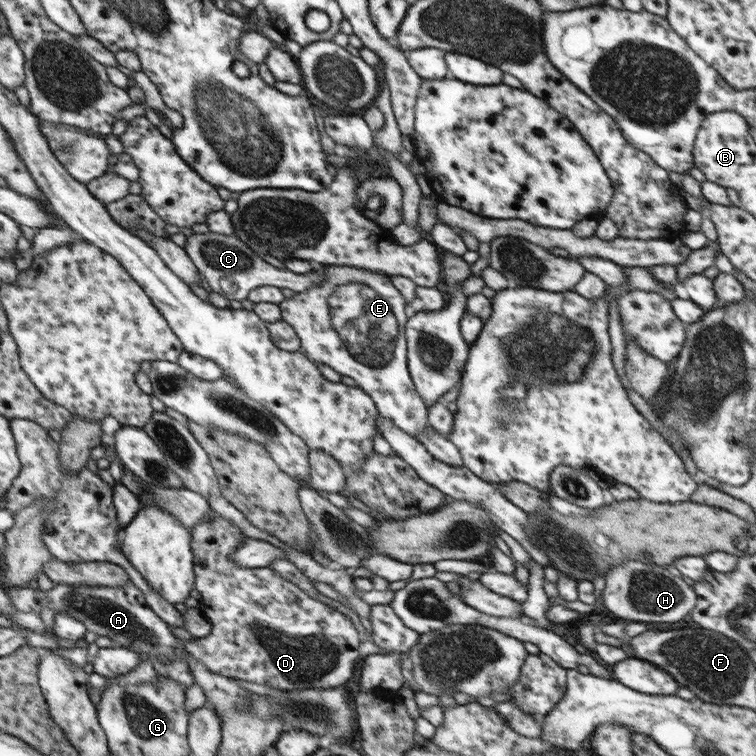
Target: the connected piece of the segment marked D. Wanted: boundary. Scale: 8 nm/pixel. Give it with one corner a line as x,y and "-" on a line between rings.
211,509
210,515
194,527
191,533
193,552
194,588
200,593
202,614
211,624
210,634
202,638
184,640
185,650
209,671
233,679
267,684
278,690
304,690
305,688
336,688
351,686
360,669
358,649
362,636
350,619
322,602
305,594
298,586
281,577
270,568
241,568
229,554
246,537
234,524

